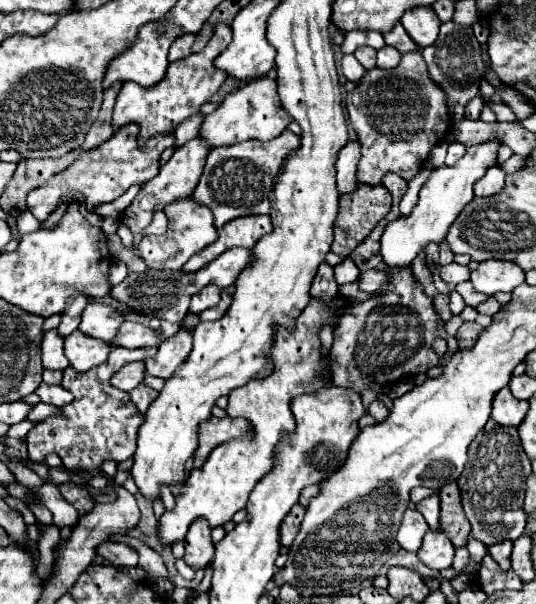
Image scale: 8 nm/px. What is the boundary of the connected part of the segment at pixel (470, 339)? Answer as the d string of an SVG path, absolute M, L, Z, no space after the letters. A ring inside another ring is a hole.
M465 322L458 329L456 339L459 344L465 343L465 347L473 347L479 339L479 335L485 331L485 327L481 327L479 323L476 322Z

